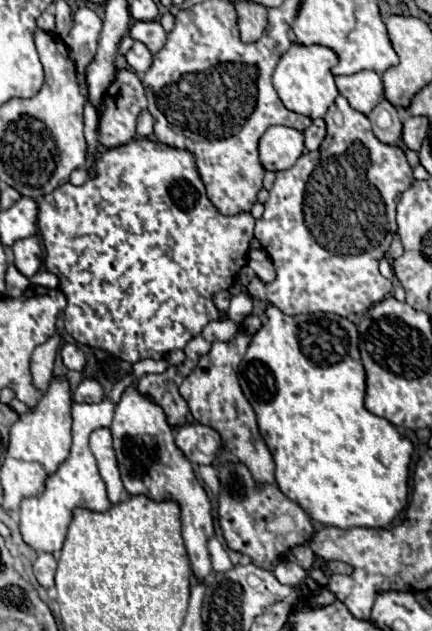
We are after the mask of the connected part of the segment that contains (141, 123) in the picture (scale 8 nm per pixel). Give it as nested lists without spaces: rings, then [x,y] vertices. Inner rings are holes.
[[[142,111],[138,117],[138,135],[140,137],[152,137],[152,127],[154,127],[154,119],[148,111]]]

